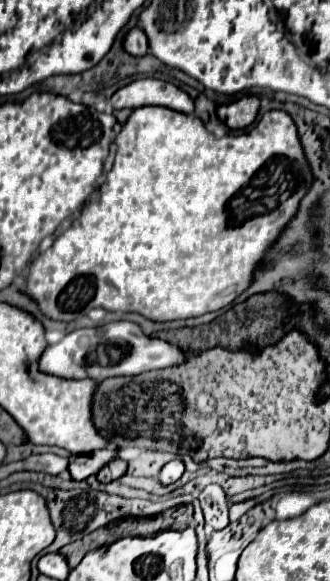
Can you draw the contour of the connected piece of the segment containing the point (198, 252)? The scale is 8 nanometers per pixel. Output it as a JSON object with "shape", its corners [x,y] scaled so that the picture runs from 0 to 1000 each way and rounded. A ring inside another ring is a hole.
{"shape":[[[433,182],[433,186],[409,186],[403,196],[385,203],[385,210],[373,213],[373,224],[348,238],[348,251],[355,251],[348,279],[342,279],[342,289],[324,296],[318,313],[300,320],[300,337],[258,351],[258,358],[245,361],[245,372],[227,375],[215,389],[161,413],[155,427],[118,434],[118,441],[88,458],[76,489],[58,496],[58,503],[88,509],[118,527],[118,534],[155,551],[215,554],[264,540],[276,530],[312,530],[324,537],[355,537],[355,534],[415,537],[464,554],[512,554],[512,551],[591,547],[591,544],[688,527],[761,489],[767,468],[779,454],[791,451],[797,434],[845,410],[864,386],[894,372],[900,355],[948,310],[942,289],[924,275],[924,265],[900,234],[894,210],[858,189],[803,193],[797,203],[773,213],[773,220],[755,224],[748,231],[652,238],[585,196],[548,196],[512,186],[488,186],[488,182]]]}

